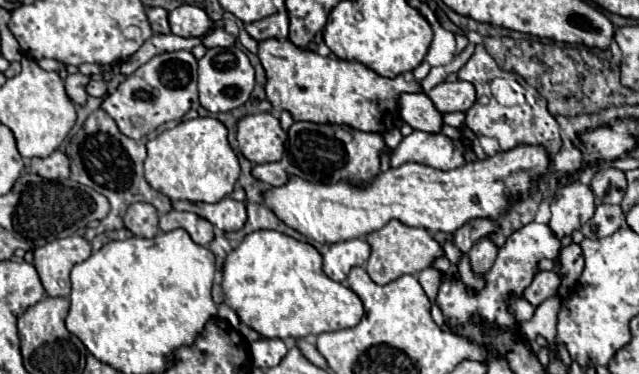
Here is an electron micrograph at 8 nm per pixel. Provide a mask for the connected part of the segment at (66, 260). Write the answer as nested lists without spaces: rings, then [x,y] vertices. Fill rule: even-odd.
[[[69,236],[53,240],[35,250],[35,268],[43,282],[43,288],[49,296],[67,298],[71,292],[69,272],[77,262],[83,262],[91,256],[91,244],[83,236]]]

